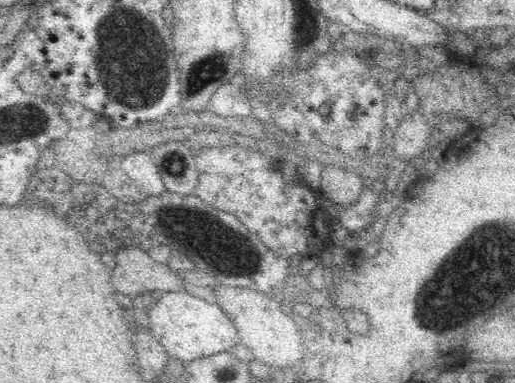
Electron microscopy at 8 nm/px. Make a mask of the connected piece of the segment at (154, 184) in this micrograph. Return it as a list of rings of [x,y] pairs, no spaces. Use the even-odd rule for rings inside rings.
[[[149,151],[131,153],[119,160],[117,165],[149,196],[166,192],[164,181]]]

